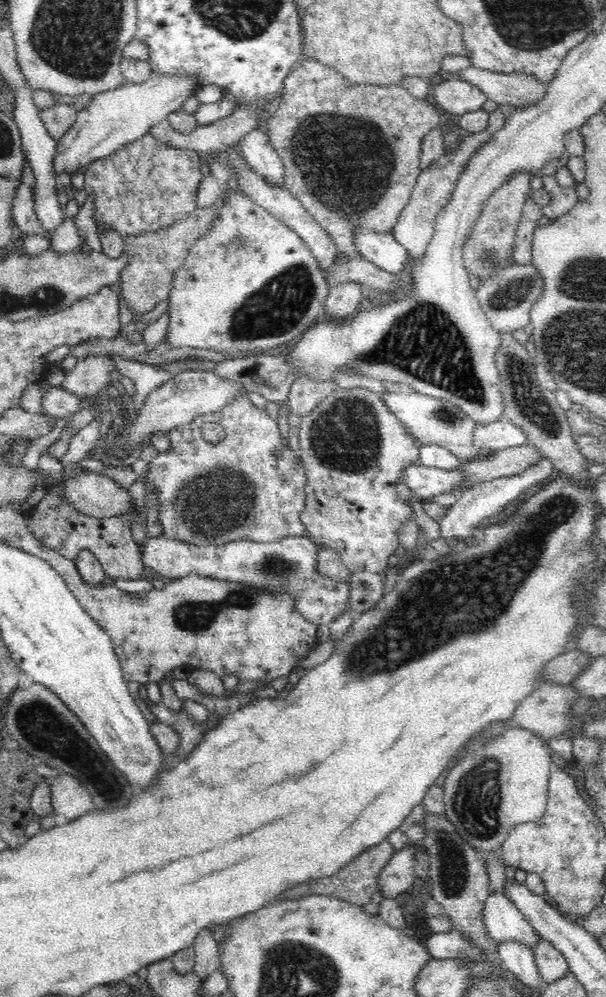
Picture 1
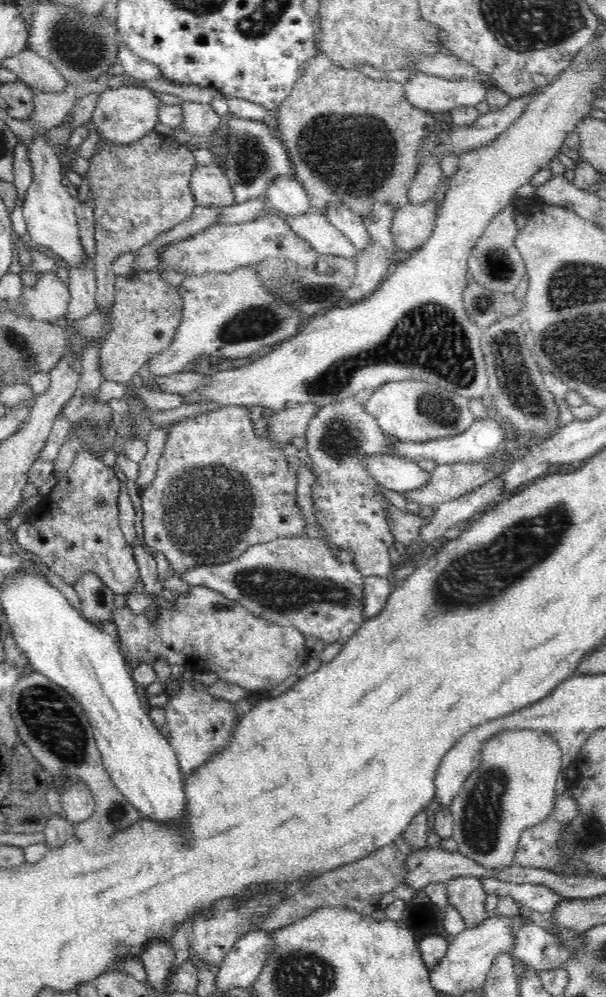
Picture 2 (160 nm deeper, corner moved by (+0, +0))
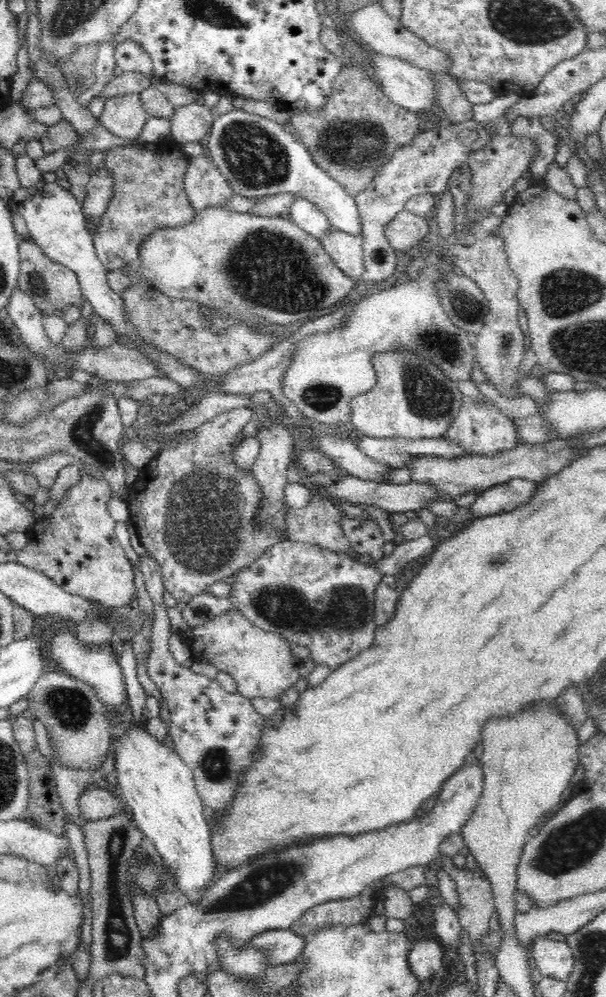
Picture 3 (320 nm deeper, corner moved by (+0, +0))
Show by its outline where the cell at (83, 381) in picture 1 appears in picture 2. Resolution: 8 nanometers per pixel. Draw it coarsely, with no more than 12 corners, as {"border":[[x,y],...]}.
{"border":[[158,270],[118,277],[104,380],[170,348],[184,299]]}

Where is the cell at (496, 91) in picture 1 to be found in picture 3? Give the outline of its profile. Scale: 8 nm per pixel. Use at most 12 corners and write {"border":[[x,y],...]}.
{"border":[[378,1],[351,26],[375,53],[429,71],[451,59],[393,20]]}

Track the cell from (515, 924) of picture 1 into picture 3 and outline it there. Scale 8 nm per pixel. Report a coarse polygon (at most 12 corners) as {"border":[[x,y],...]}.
{"border":[[534,938],[531,958],[542,977],[568,981],[574,953],[566,941]]}

